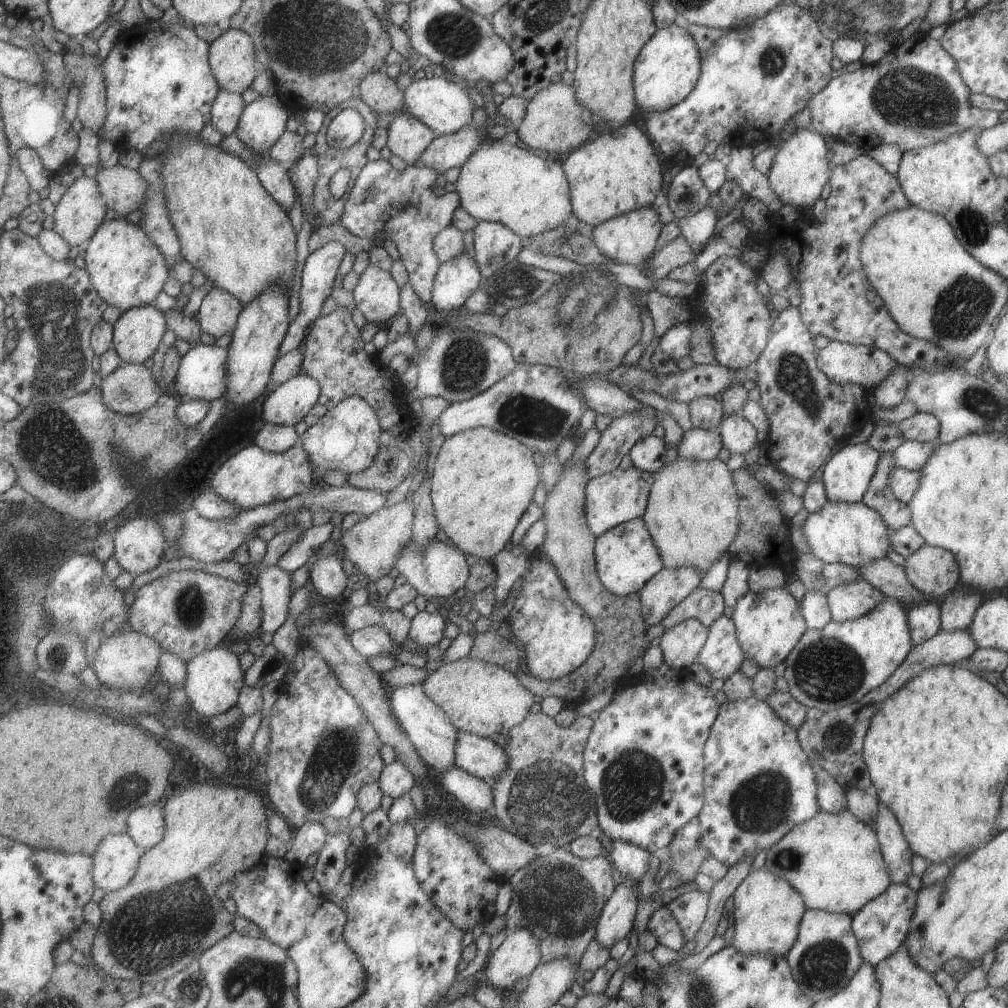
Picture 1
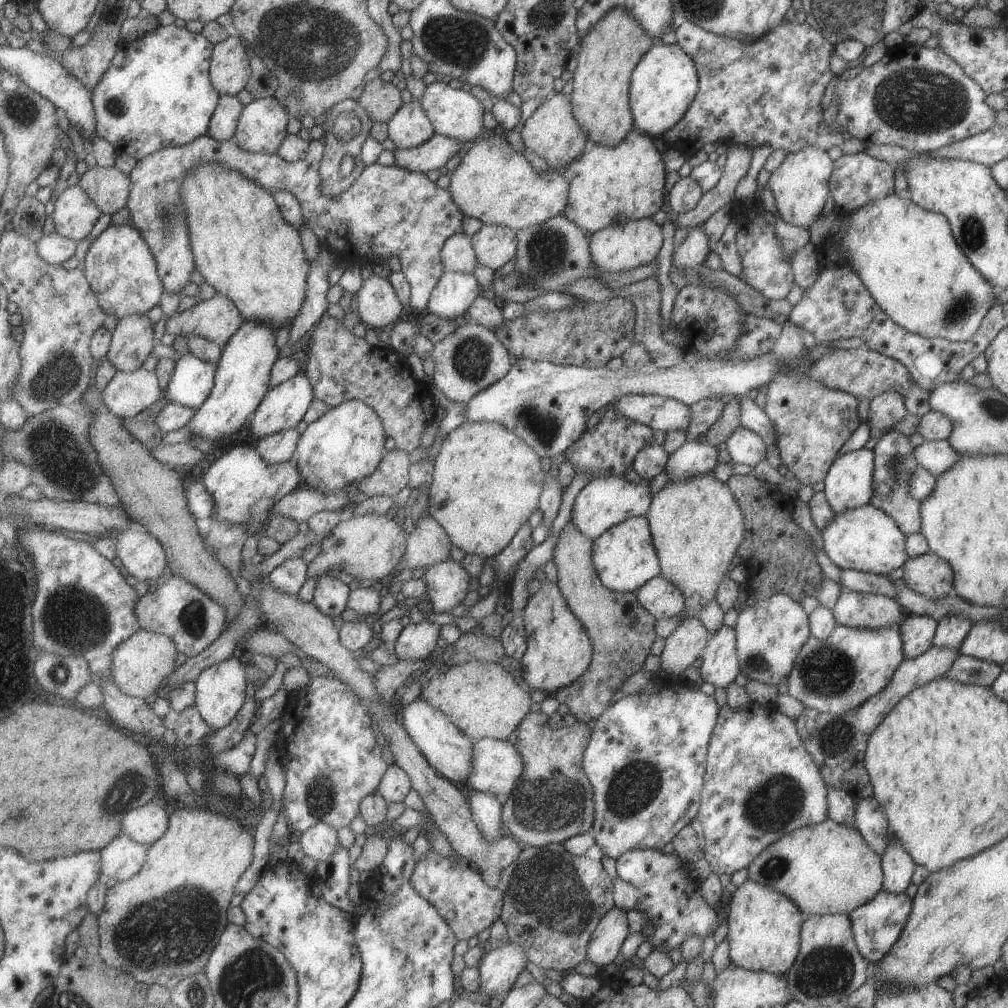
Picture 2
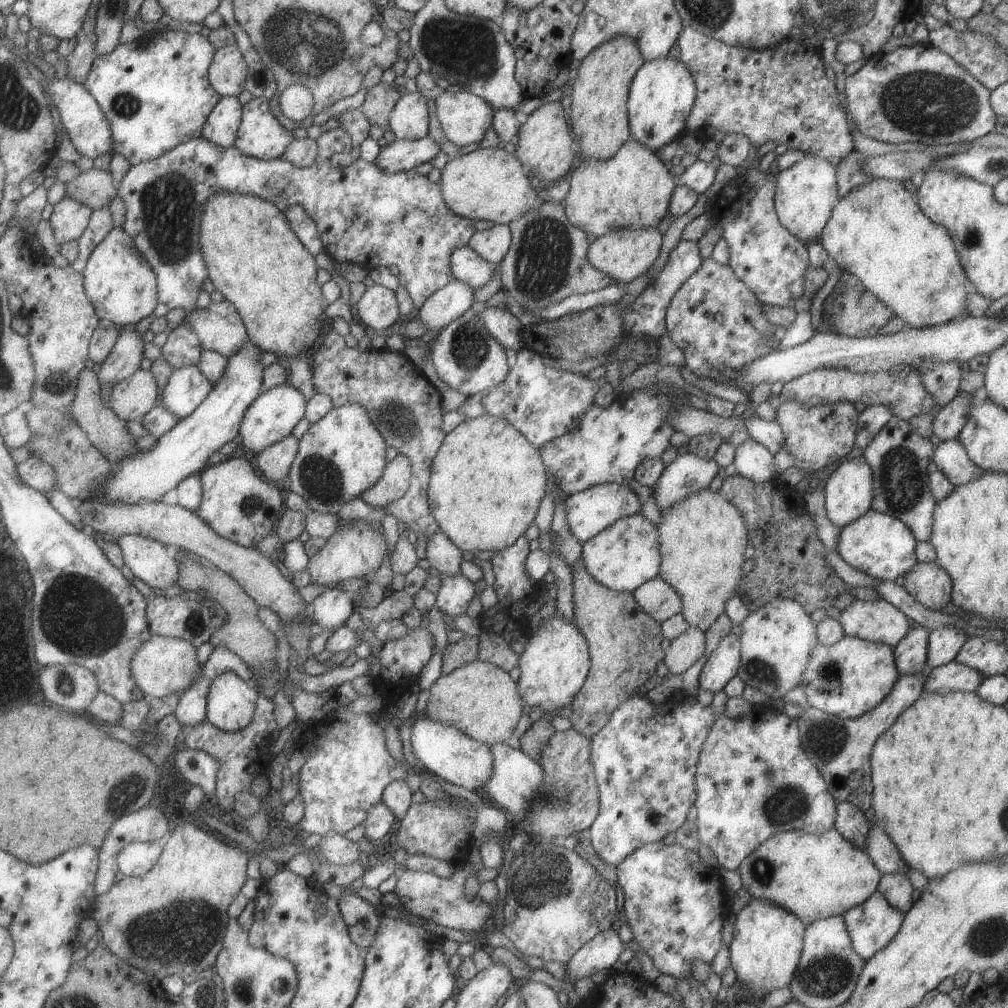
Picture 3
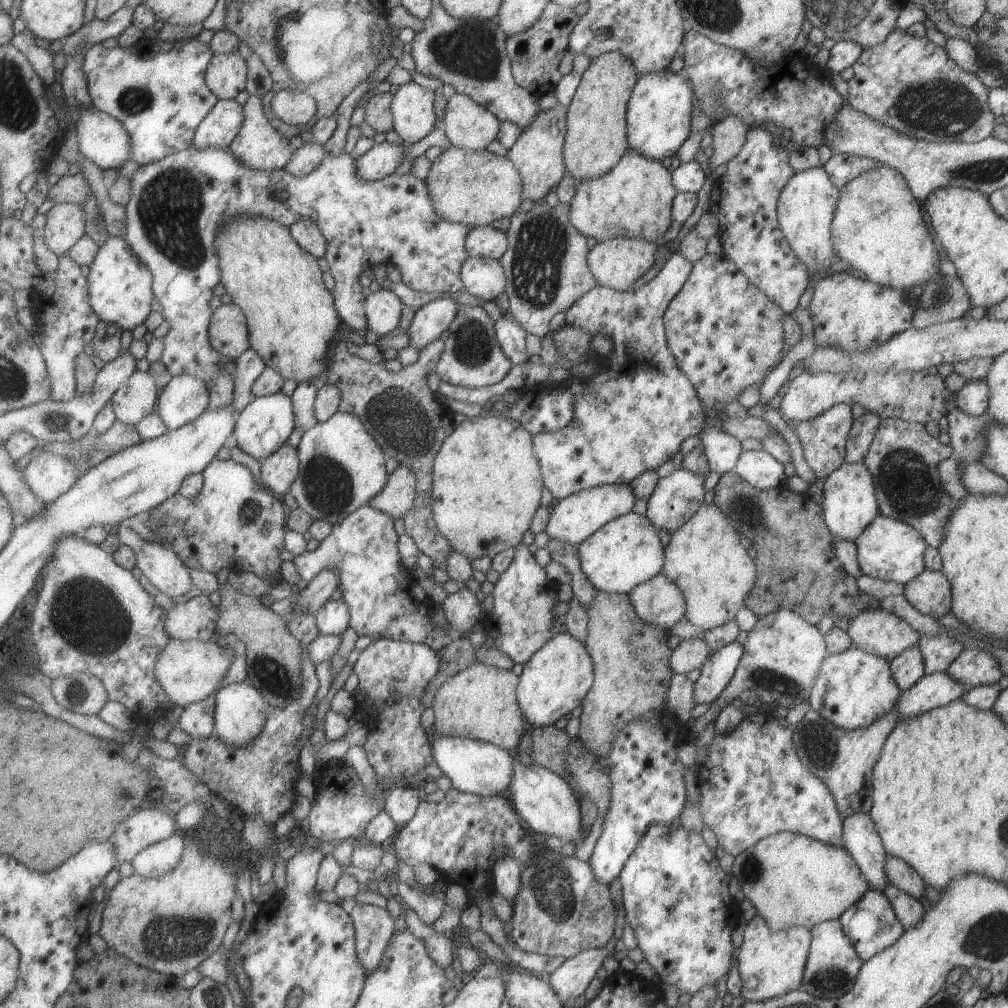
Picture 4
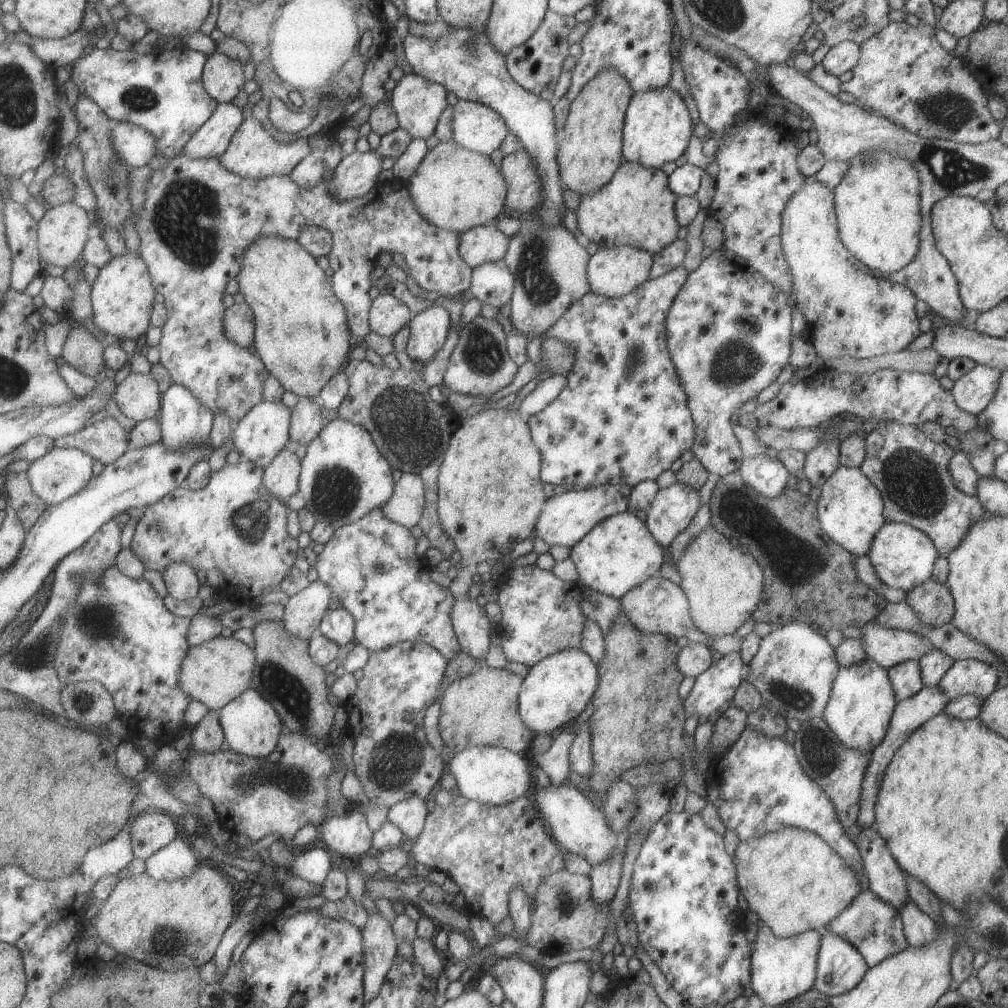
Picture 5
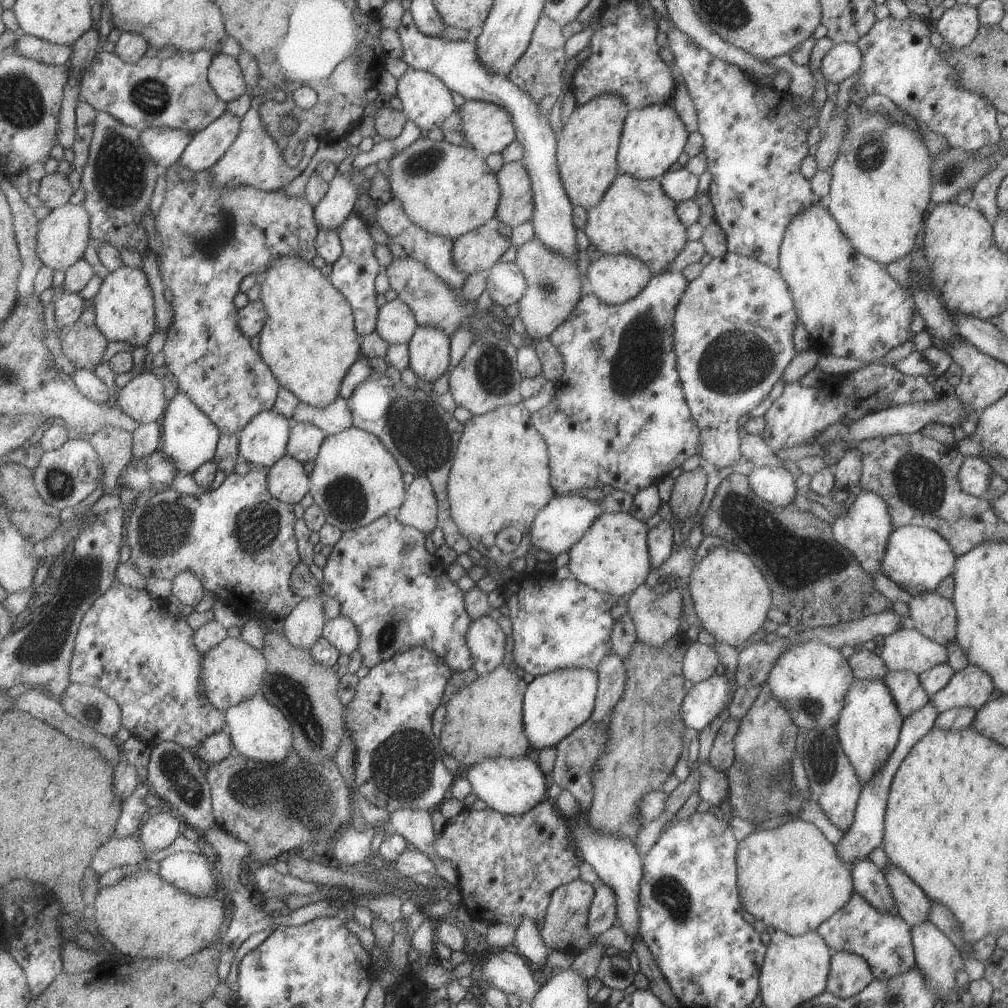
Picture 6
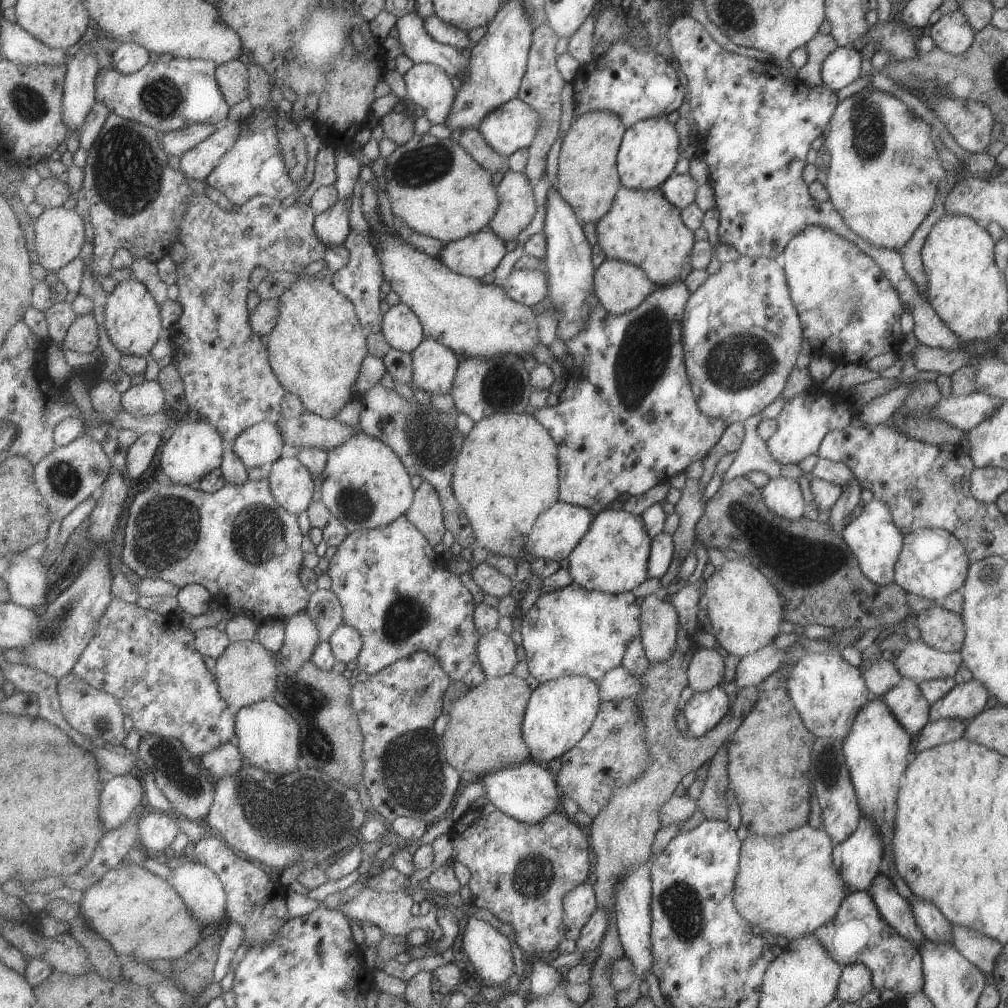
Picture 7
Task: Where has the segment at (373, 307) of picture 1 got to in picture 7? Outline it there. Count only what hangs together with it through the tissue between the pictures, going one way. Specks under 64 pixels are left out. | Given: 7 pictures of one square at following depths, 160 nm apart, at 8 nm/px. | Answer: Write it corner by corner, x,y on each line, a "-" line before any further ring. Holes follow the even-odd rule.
403,302
390,307
384,314
382,331
393,349
411,354
425,338
417,313

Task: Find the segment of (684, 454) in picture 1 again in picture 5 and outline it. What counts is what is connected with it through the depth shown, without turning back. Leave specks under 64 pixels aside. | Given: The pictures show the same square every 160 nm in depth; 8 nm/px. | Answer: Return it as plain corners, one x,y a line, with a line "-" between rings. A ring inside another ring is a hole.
675,482
655,493
644,523
651,536
666,550
671,540
685,530
699,507
698,491

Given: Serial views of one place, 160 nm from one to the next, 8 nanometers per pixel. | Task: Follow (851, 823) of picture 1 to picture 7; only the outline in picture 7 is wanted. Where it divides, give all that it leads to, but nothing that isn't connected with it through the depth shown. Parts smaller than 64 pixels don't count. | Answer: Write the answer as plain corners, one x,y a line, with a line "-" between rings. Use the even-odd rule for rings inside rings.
807,824
796,828
795,830
786,832
784,835
777,836
759,836
748,833
744,840
742,840
740,846
739,860
737,865
736,877
733,883
732,899
736,908
736,912
739,916
749,925
758,926
761,931
769,932
776,936
782,936
787,940
797,939
811,934
816,928
819,928
822,924
830,921
840,905
841,899
845,896
846,892
844,886
837,872
837,869
833,866
831,853
834,844
832,840
827,836
825,829
821,826
819,828
813,828

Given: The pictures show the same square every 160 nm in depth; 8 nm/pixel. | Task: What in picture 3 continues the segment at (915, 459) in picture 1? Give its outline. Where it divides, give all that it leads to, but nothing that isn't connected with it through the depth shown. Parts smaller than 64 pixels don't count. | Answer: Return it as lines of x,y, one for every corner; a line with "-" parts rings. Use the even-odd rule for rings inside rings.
957,438
941,441
934,446
932,462
954,487
978,479
983,472
971,462

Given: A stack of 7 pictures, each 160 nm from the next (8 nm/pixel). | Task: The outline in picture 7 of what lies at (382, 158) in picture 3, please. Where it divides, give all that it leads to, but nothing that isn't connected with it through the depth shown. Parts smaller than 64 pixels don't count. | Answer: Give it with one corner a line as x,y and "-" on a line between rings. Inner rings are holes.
339,202
330,211
316,217
317,240
329,250
331,247
345,247
351,232
349,204

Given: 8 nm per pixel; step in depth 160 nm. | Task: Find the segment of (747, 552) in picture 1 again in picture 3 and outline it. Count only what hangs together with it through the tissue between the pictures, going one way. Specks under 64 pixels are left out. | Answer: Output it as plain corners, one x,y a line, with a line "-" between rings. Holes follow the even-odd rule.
736,474
724,478
717,492
741,513
746,522
748,542
753,542
753,548
757,550
752,570
741,578
736,590
749,612
761,608
771,599
798,602
808,615
817,609
842,611
855,600
850,587
825,560
826,546
818,537
801,495
790,493
787,483
776,480
754,483

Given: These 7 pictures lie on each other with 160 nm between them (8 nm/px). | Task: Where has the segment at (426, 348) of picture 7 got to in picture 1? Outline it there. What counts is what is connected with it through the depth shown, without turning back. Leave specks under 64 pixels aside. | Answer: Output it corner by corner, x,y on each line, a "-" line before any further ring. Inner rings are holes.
463,252
455,259
440,263
432,284
430,307
438,310
462,308
479,286
480,271
474,260

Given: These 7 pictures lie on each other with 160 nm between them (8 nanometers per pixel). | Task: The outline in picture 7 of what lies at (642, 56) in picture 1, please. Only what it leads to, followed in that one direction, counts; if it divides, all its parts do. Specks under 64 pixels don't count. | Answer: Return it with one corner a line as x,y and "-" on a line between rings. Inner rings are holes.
651,117
636,122
630,128
625,129
616,154
616,171
620,186
634,191
659,187
666,178
674,173
673,167
680,158
679,136
675,131
675,127
667,122
665,117

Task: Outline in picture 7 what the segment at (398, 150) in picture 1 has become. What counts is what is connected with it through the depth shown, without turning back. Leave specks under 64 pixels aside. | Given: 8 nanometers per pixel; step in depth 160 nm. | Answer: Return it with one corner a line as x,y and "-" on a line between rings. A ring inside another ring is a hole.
417,63
405,78
411,102
423,109
430,124
445,123
456,96
450,76
437,65

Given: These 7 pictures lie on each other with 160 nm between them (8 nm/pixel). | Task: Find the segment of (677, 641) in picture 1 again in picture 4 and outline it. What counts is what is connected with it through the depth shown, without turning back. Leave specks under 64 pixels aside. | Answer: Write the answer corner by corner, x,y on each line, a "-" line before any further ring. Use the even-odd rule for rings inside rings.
701,636
692,639
682,639
671,651
668,665
676,673
687,674
695,668
702,668
702,664
709,656
707,643

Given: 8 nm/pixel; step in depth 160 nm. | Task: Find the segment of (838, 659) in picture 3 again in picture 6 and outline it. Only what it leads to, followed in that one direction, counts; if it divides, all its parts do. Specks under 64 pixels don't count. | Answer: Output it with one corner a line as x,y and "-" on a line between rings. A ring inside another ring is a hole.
855,679
845,693
844,703
834,724
836,736
863,786
885,764
897,744
902,716
885,683
877,679

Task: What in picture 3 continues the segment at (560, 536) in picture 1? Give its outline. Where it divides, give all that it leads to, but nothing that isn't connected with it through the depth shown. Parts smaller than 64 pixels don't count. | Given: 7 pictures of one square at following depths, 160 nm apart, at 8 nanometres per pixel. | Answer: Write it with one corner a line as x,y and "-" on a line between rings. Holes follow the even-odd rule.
582,561
572,570
572,587
574,596
574,625
585,638
588,646
590,667
583,681
583,686
572,700
572,712
568,717
573,729
587,740
597,734
609,720
611,713
628,698
643,695
644,688
651,684
662,669
664,651
661,649
660,622
653,620
635,602
632,593
617,592
599,584
587,574

